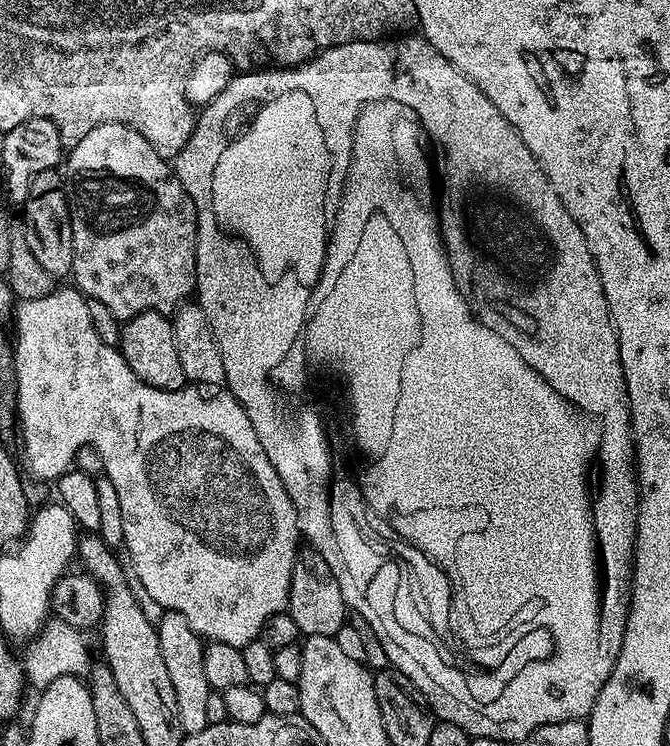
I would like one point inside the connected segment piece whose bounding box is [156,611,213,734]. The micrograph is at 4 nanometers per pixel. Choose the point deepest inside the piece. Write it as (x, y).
(182, 648)

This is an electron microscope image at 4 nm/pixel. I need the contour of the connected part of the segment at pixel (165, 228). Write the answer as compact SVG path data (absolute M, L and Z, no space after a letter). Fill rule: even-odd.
M125 124L94 126L82 142L67 153L66 184L70 189L74 262L70 273L75 287L88 300L110 306L110 314L121 322L143 312L172 314L195 293L196 216L195 202L177 178L173 165L159 156L132 128Z

